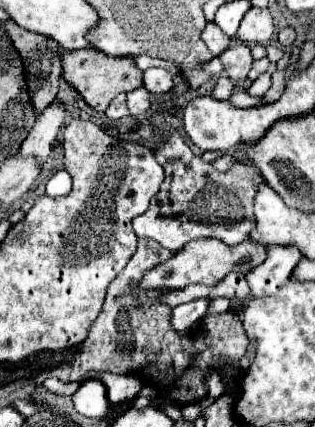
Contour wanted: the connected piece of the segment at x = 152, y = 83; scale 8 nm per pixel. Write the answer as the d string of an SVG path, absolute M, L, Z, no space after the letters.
M148 69L144 71L144 87L150 93L168 93L172 89L172 75L166 69Z

